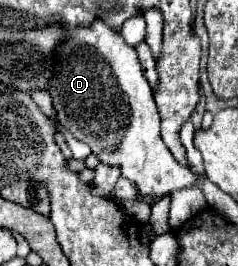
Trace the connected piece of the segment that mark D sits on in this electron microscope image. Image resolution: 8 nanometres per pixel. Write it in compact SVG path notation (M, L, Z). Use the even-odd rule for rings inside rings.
M104 22L76 28L68 42L58 48L58 66L52 76L50 96L60 124L80 142L86 142L102 164L118 166L122 178L136 186L138 198L156 202L196 182L196 176L176 162L160 138L160 116L136 50Z

